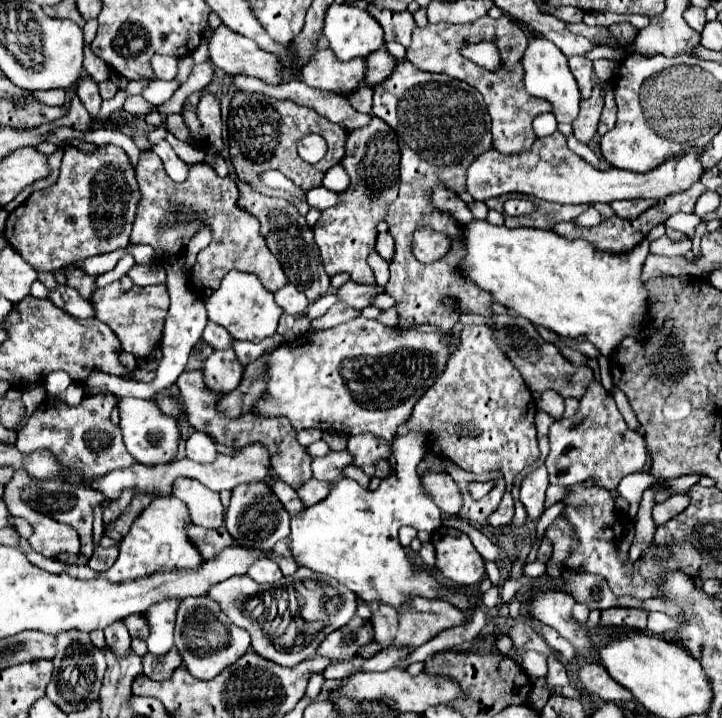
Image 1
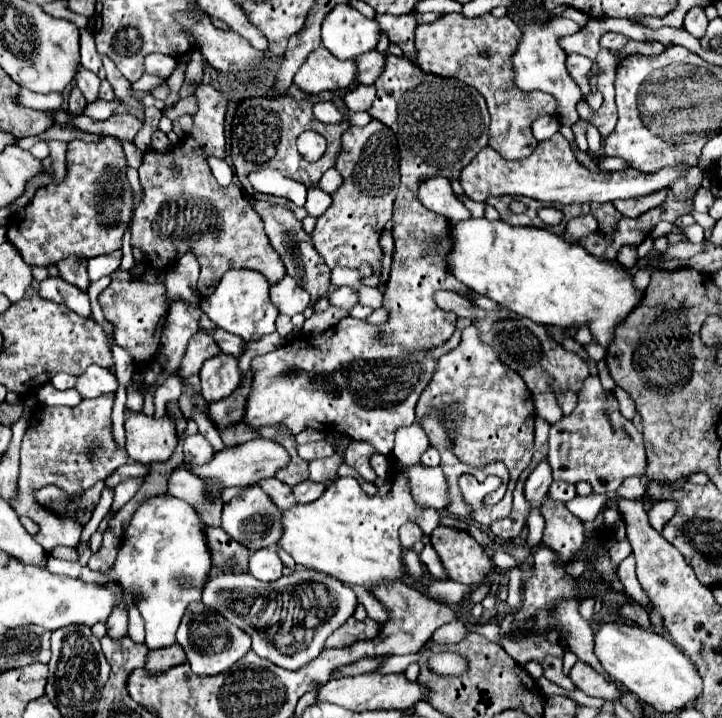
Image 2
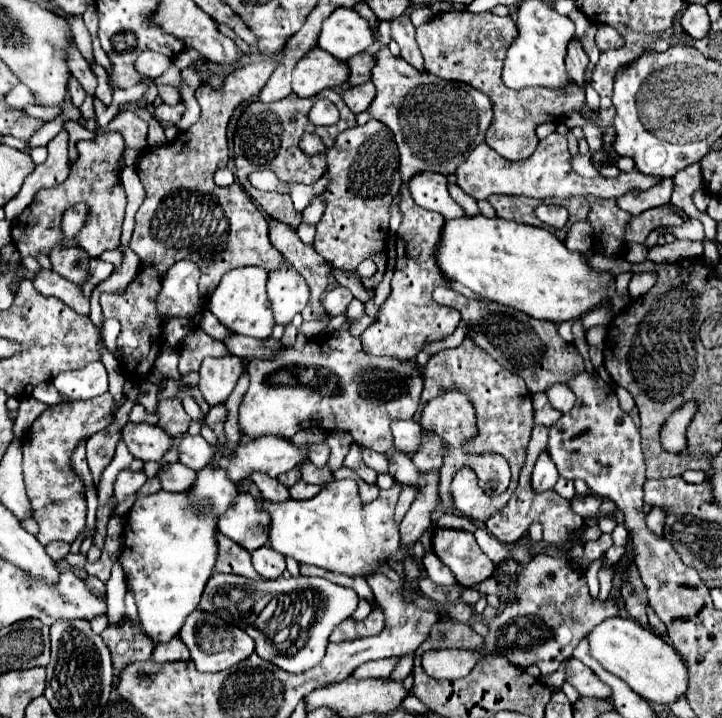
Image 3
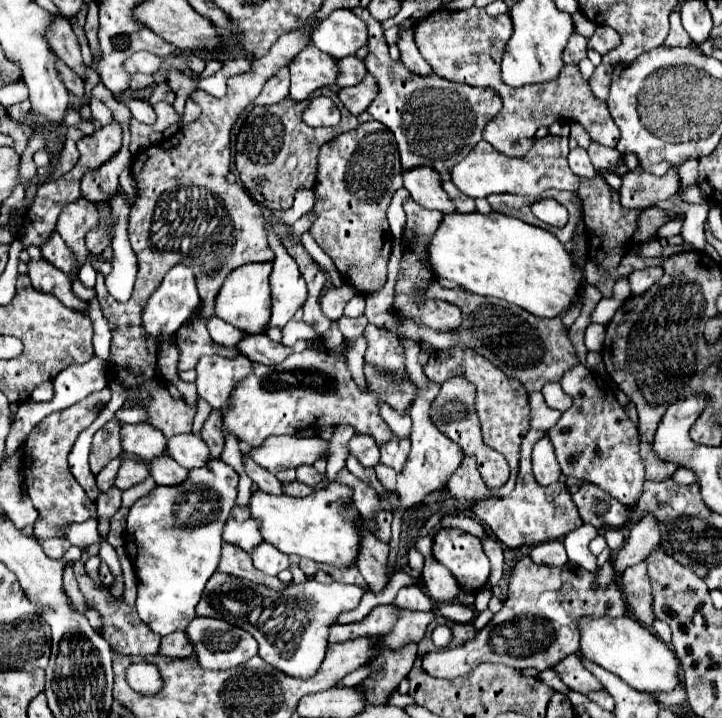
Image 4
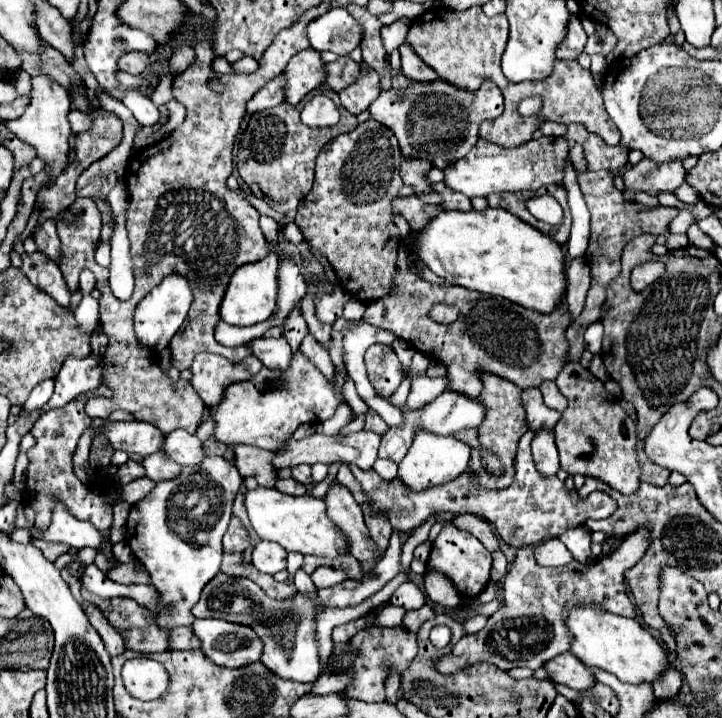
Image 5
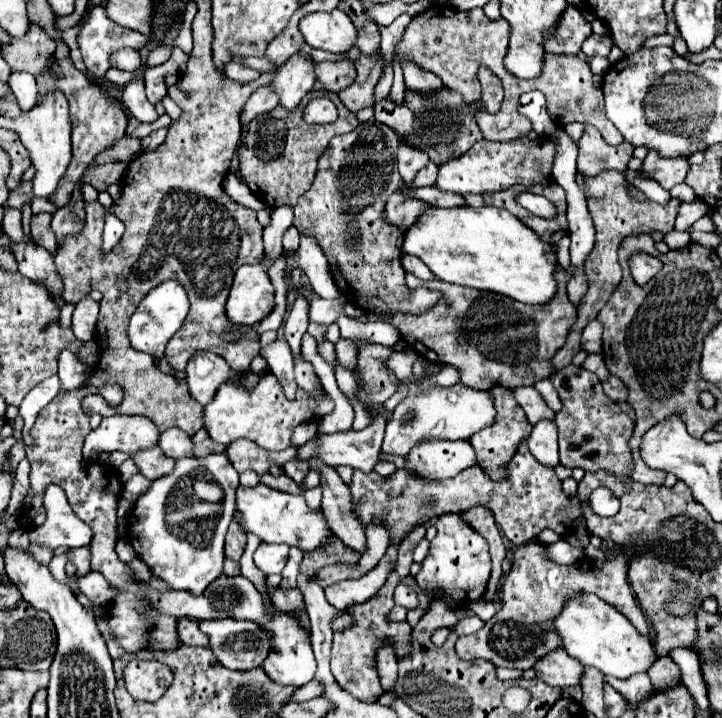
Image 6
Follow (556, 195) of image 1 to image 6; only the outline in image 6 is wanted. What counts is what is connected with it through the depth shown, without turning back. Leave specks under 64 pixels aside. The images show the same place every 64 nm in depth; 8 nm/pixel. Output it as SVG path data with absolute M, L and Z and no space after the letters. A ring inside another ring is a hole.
M540 136L536 140L520 138L510 142L480 140L464 156L452 158L440 166L434 188L438 188L440 192L456 192L456 194L484 194L506 190L514 184L532 186L550 178L552 160L554 160L554 144L546 136Z

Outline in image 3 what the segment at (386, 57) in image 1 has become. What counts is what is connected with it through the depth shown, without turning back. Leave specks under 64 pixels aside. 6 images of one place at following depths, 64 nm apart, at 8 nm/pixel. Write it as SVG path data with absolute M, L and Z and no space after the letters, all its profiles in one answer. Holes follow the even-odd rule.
M356 54L348 64L348 86L358 86L370 80L370 68L374 66L374 56Z

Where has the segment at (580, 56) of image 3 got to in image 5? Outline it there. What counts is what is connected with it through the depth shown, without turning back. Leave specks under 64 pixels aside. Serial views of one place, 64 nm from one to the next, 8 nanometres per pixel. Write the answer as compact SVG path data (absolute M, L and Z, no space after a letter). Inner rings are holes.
M570 14L568 20L568 28L566 28L566 36L564 40L558 44L556 48L556 56L558 58L566 58L566 60L574 60L580 56L580 52L584 50L586 44L586 32L578 20L576 14Z

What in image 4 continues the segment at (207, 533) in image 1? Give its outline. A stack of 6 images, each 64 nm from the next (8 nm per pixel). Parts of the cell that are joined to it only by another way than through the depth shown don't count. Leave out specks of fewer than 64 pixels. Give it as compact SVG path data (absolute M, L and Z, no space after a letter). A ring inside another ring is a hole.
M230 544L222 546L218 571L231 574L236 578L242 578L242 580L252 580L252 582L264 584L264 586L268 586L268 588L272 588L276 592L282 592L284 588L290 586L290 582L280 582L278 578L270 578L270 576L264 576L262 572L258 572L252 566L250 554L236 548L236 546L230 546Z

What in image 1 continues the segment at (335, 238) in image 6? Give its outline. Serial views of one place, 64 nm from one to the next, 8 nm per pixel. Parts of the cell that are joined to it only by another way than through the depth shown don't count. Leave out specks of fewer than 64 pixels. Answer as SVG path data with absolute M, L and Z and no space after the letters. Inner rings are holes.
M376 116L368 126L348 132L346 154L340 166L350 176L350 186L340 194L340 202L336 206L322 212L320 220L312 228L314 242L320 248L324 268L330 276L336 272L350 272L352 280L358 284L376 284L374 272L368 266L368 256L376 248L376 226L386 218L388 206L398 196L400 148L396 142L392 128Z

